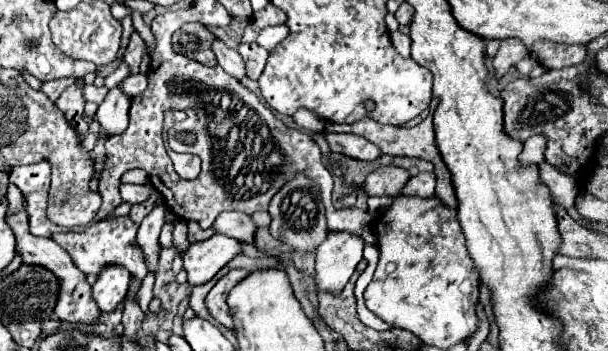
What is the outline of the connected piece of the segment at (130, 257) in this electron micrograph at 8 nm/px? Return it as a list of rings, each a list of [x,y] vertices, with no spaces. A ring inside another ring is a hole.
[[[121,216],[113,220],[93,222],[83,232],[55,232],[51,234],[51,238],[69,252],[75,266],[85,274],[97,276],[105,266],[123,266],[125,270],[131,272],[133,278],[143,280],[147,276],[147,268],[143,264],[143,252],[139,252],[135,244],[135,234],[137,234],[137,224],[131,222],[129,216]]]

